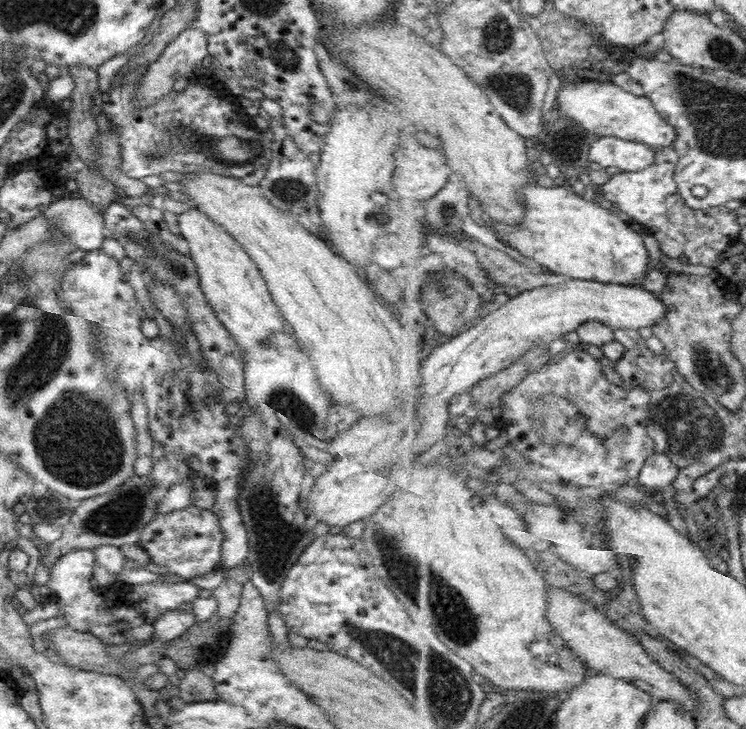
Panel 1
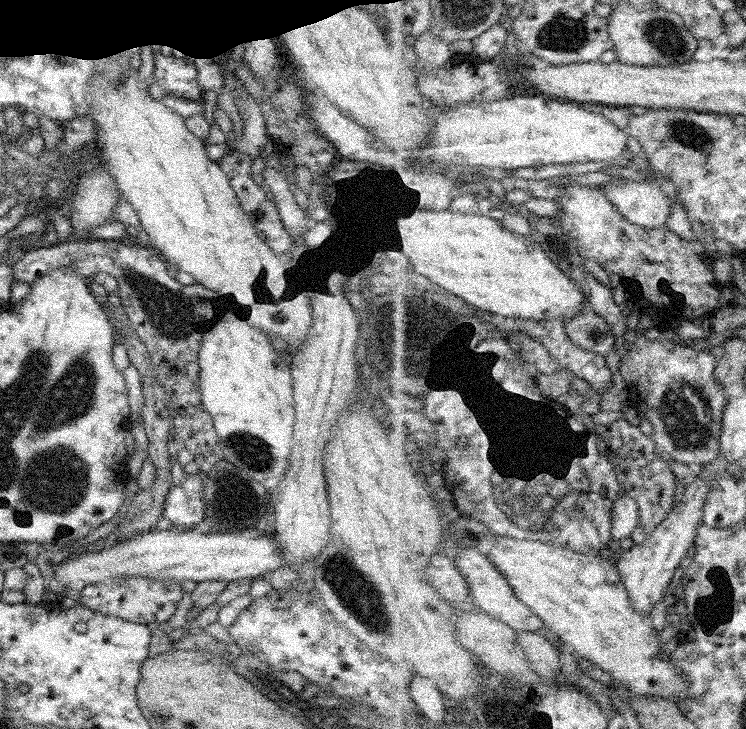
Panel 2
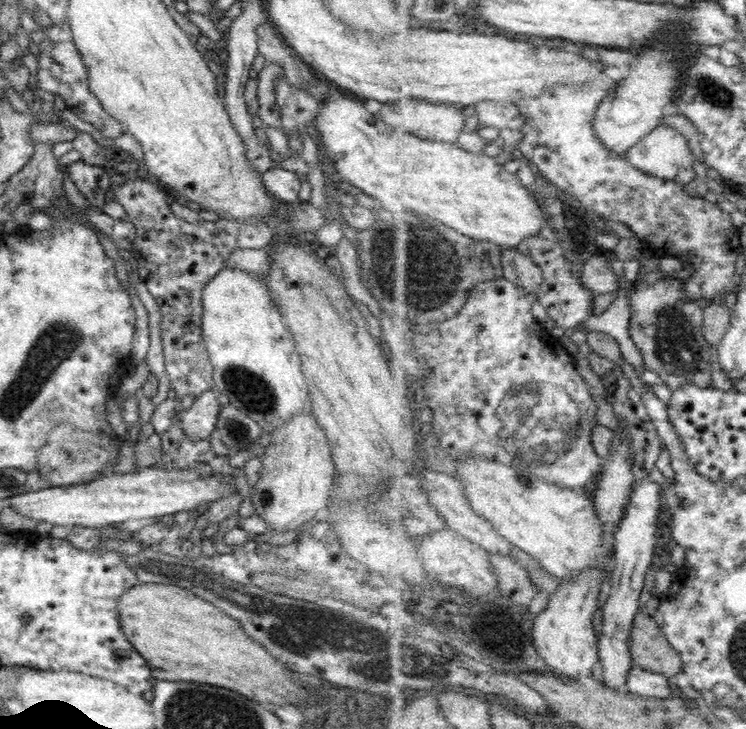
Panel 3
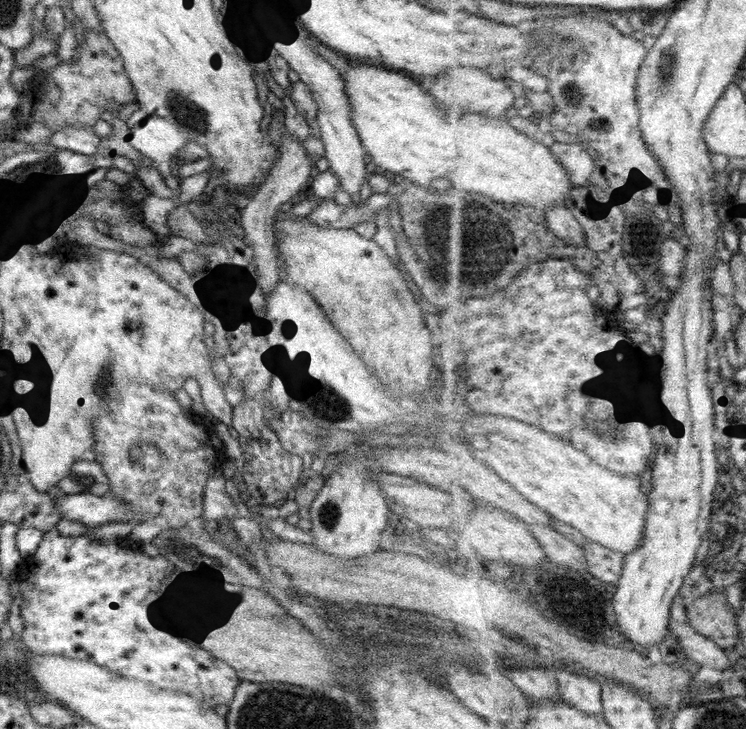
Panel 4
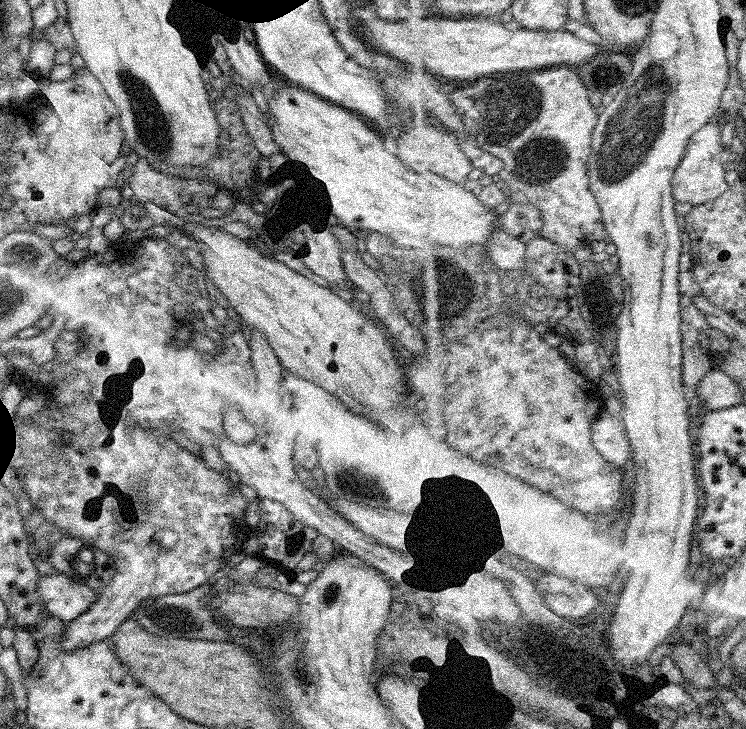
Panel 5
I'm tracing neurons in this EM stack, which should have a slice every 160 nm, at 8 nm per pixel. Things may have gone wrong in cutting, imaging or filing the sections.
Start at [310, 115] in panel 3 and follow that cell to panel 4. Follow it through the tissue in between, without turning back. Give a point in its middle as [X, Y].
[347, 160]

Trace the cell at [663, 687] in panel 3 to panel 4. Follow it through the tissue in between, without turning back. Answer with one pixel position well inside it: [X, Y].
[704, 652]

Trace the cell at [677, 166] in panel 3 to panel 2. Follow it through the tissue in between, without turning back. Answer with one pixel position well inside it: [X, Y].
[645, 204]

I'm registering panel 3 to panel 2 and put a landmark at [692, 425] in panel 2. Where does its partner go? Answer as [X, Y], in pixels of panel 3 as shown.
[692, 364]

